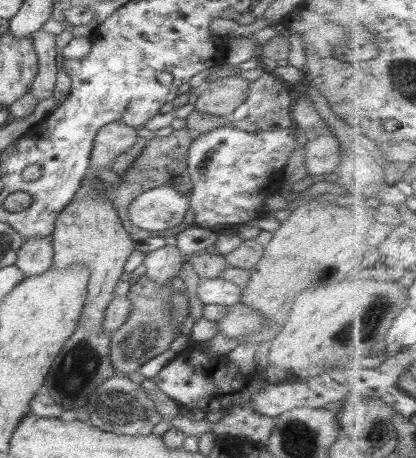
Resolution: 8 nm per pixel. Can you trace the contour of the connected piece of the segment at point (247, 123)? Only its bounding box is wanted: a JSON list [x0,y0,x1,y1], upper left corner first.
[229,72,294,132]

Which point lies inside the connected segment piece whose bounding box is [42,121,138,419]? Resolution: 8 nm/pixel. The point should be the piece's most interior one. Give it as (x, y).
(87, 231)

